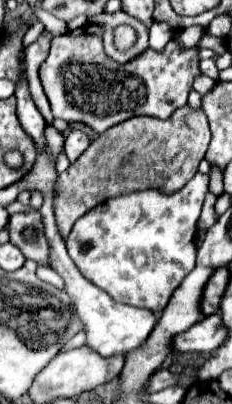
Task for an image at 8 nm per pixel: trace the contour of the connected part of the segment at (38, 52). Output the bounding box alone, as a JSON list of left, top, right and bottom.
[23,36,53,124]

